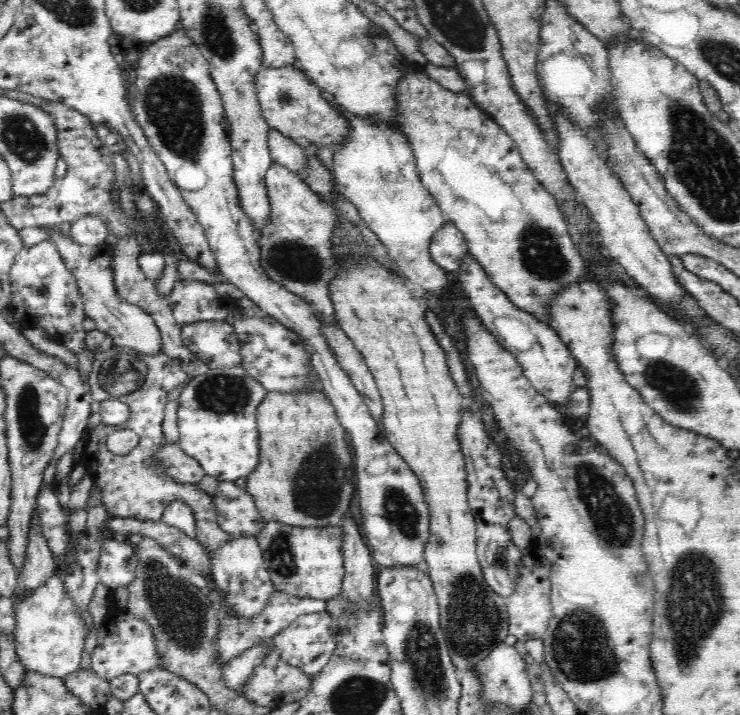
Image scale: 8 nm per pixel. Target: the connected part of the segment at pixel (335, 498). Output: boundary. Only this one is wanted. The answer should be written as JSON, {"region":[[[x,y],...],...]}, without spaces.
{"region":[[[314,387],[309,391],[292,391],[292,392],[278,392],[267,391],[265,399],[259,404],[257,408],[257,427],[259,430],[259,454],[260,464],[258,468],[246,477],[245,491],[253,496],[260,516],[266,521],[278,521],[284,524],[292,525],[295,527],[327,527],[327,526],[340,526],[340,522],[344,520],[344,516],[349,514],[350,504],[354,496],[354,471],[352,458],[350,457],[350,448],[346,444],[347,434],[344,427],[340,424],[336,416],[335,408],[330,402],[330,399],[324,394],[323,389]]]}

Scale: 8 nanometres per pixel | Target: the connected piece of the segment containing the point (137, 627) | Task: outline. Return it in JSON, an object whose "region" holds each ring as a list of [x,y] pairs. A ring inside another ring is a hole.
{"region":[[[116,608],[114,614],[108,614],[108,622],[103,622],[97,632],[97,645],[91,654],[91,667],[96,675],[110,682],[123,674],[135,674],[164,668],[164,661],[156,651],[154,637],[146,620],[135,616],[127,609]]]}

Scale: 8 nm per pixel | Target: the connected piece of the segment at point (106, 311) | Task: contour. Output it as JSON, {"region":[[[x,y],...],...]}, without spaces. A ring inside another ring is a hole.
{"region":[[[45,226],[49,239],[56,245],[66,268],[76,279],[85,310],[85,315],[95,322],[95,329],[112,337],[115,350],[128,347],[140,354],[156,355],[162,352],[161,332],[155,320],[138,305],[129,305],[118,297],[114,287],[112,272],[113,248],[108,243],[93,246],[82,246],[74,242],[68,234],[61,233],[57,226]]]}

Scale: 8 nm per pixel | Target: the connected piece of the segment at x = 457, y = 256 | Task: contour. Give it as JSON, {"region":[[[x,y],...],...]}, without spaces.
{"region":[[[447,221],[430,242],[430,256],[447,273],[458,272],[464,256],[469,254],[464,234],[454,223]]]}

